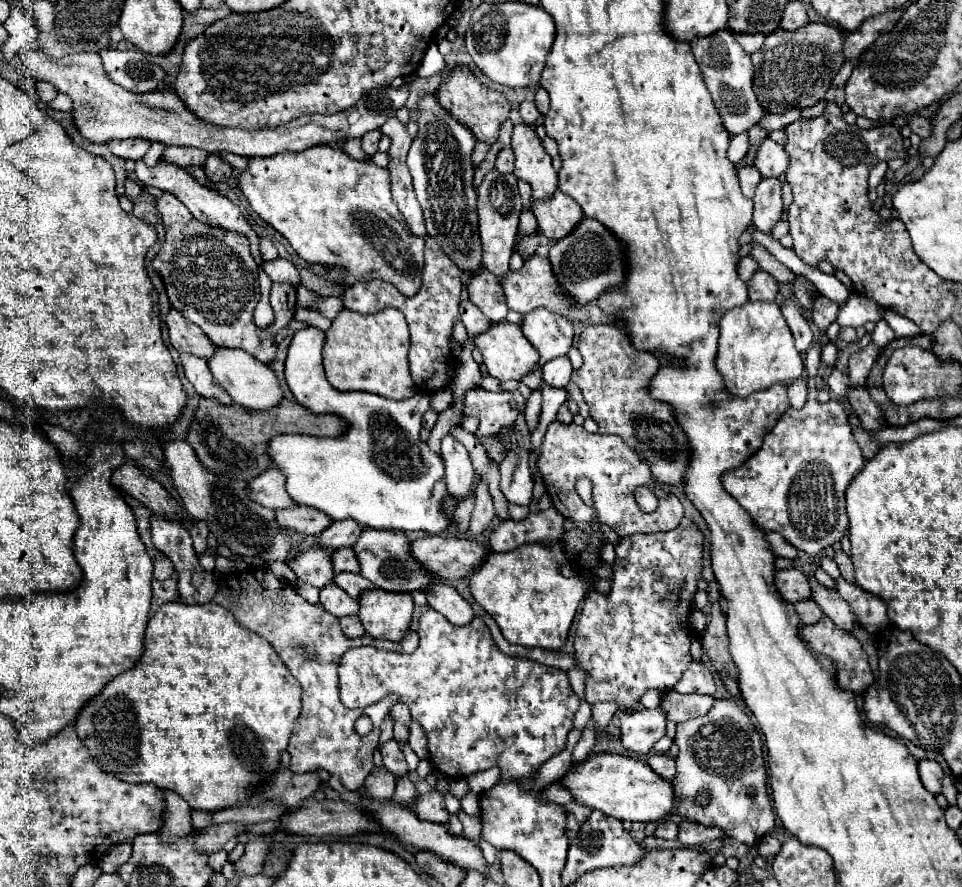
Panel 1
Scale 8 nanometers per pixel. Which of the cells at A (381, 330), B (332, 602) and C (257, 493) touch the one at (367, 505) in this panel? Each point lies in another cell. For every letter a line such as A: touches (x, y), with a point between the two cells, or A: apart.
A: touches (355, 390)
B: apart
C: touches (284, 483)

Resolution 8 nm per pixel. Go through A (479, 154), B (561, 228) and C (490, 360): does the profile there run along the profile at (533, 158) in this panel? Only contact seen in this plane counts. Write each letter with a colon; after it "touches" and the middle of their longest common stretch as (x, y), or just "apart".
A: apart
B: touches (547, 198)
C: apart

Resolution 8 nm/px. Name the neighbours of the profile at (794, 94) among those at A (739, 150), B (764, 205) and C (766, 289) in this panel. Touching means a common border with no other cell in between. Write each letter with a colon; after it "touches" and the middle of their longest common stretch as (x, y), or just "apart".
A: apart
B: apart
C: apart

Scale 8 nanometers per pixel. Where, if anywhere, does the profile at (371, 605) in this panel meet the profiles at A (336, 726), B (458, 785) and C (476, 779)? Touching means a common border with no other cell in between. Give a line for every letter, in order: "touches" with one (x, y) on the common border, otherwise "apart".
A: touches (387, 639)
B: apart
C: apart

